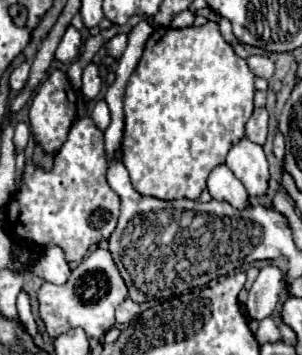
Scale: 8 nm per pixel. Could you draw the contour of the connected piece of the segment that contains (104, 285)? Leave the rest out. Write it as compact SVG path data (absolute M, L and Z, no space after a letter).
M98 248L72 270L72 276L66 284L42 284L38 292L38 316L44 322L46 334L50 338L68 332L70 328L82 328L88 334L88 338L102 338L116 324L114 310L126 298L128 288L112 260L112 254L104 248Z

